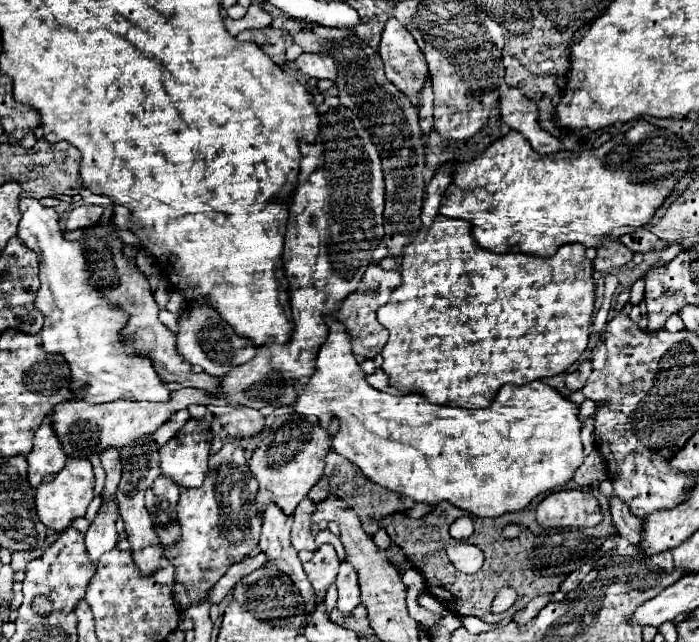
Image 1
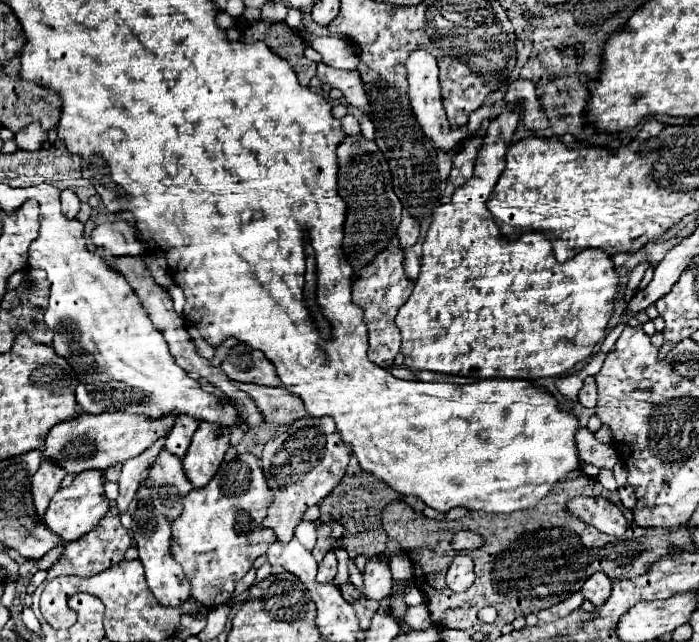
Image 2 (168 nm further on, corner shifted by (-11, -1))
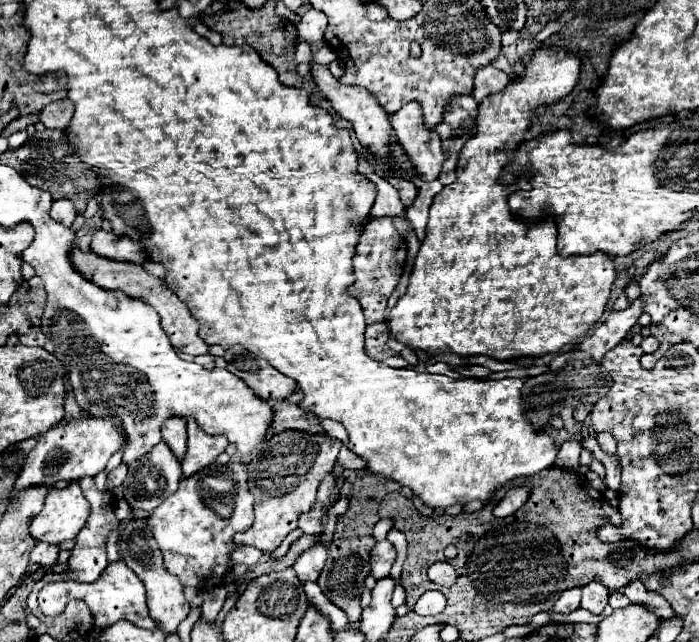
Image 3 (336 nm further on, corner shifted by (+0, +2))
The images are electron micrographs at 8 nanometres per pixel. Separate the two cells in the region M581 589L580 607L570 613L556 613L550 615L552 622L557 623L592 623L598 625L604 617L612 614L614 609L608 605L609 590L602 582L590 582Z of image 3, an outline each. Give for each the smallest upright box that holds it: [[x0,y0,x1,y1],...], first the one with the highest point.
[[580,582,610,615],[550,605,614,625]]

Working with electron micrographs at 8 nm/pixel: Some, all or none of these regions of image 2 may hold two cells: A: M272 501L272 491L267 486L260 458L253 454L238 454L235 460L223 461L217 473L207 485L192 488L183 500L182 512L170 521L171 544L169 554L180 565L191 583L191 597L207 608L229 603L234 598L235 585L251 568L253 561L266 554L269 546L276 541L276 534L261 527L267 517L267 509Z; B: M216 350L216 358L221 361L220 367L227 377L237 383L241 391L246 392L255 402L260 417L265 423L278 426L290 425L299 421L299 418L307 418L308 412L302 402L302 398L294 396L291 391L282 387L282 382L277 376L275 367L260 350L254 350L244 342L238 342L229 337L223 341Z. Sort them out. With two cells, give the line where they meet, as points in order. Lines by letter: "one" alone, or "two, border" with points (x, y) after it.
A: one
B: two, border (237, 383), (250, 382), (281, 387)

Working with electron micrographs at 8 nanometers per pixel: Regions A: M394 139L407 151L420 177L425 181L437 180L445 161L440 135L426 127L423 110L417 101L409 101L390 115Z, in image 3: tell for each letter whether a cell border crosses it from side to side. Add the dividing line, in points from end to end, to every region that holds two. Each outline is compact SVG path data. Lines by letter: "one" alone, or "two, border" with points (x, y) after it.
A: one

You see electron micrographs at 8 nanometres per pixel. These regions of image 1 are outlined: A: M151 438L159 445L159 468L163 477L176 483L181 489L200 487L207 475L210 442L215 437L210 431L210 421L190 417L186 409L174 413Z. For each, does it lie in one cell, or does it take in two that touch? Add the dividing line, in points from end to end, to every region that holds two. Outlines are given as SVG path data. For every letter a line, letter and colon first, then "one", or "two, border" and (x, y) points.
A: two, border (191, 418), (175, 433), (159, 446)

